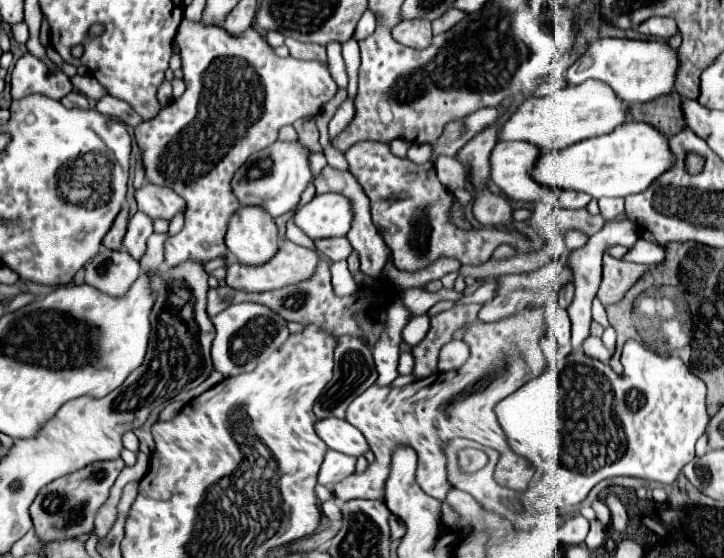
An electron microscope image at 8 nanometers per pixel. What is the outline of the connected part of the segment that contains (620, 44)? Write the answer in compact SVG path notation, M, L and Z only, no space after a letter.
M599 38L587 52L567 70L571 86L589 78L607 82L625 102L647 102L675 90L675 74L679 72L679 52L661 40L629 40L629 38Z

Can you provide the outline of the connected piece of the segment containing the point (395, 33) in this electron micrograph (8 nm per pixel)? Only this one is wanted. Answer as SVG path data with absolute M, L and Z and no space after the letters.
M403 20L397 26L393 26L391 36L399 40L403 46L411 48L427 48L431 44L431 22L427 20Z

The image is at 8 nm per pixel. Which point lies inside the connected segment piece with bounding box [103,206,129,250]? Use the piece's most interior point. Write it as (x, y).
(114, 239)

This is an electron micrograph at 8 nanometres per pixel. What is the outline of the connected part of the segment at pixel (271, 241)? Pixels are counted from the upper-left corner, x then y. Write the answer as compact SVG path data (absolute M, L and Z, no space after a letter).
M241 206L229 222L225 244L239 264L261 266L279 250L277 226L263 208Z

